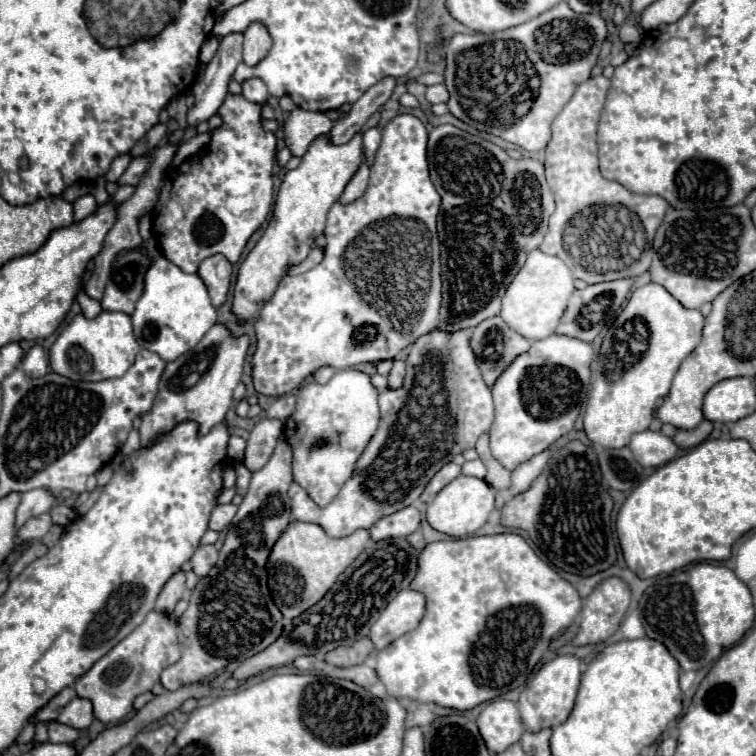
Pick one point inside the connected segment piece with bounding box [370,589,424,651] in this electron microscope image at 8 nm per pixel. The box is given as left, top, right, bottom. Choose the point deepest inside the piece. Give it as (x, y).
(404, 613)

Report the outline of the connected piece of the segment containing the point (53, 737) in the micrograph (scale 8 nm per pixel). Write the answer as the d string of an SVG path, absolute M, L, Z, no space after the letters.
M56 721L48 723L48 733L50 733L50 741L52 743L76 743L80 739L80 733L68 725L60 725Z

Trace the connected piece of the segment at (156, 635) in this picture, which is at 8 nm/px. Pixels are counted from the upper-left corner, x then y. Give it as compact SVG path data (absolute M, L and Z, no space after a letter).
M150 611L140 627L136 627L126 639L112 647L100 661L84 673L74 689L78 697L84 697L92 703L94 717L102 723L120 723L130 711L132 701L154 687L160 681L164 667L170 667L180 659L180 643L176 623L170 615L160 615L160 611Z

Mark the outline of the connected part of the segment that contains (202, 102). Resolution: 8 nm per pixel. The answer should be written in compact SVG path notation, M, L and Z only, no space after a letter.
M230 33L226 37L220 39L220 47L216 51L216 55L212 57L212 61L206 65L206 75L202 77L200 83L194 85L194 107L188 111L188 125L196 127L196 123L200 121L208 121L216 109L222 105L226 93L228 93L228 81L236 69L236 65L242 61L242 33Z

